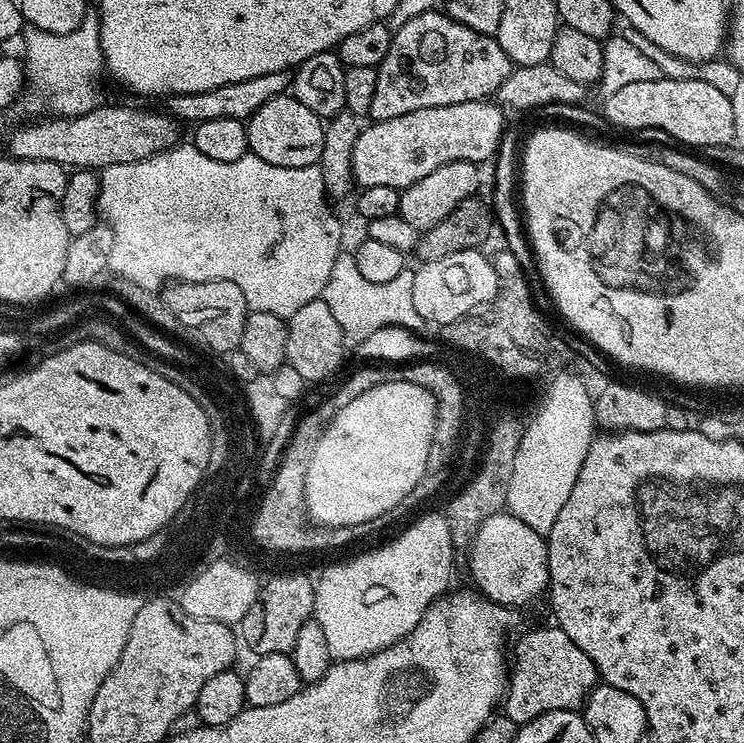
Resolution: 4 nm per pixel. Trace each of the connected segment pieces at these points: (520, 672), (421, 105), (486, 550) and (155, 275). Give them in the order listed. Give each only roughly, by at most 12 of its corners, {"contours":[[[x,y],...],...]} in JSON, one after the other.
{"contours":[[[559,626],[516,644],[502,712],[529,724],[576,710],[596,663]],[[440,10],[393,31],[368,116],[483,100],[495,36]],[[511,512],[481,522],[468,564],[495,604],[550,584],[547,539]],[[191,142],[99,169],[108,267],[321,299],[342,251],[317,165]]]}

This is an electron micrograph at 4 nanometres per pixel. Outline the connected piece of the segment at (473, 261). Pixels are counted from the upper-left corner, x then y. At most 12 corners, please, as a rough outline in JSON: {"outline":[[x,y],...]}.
{"outline":[[471,248],[415,269],[414,303],[443,326],[496,299],[493,261]]}

